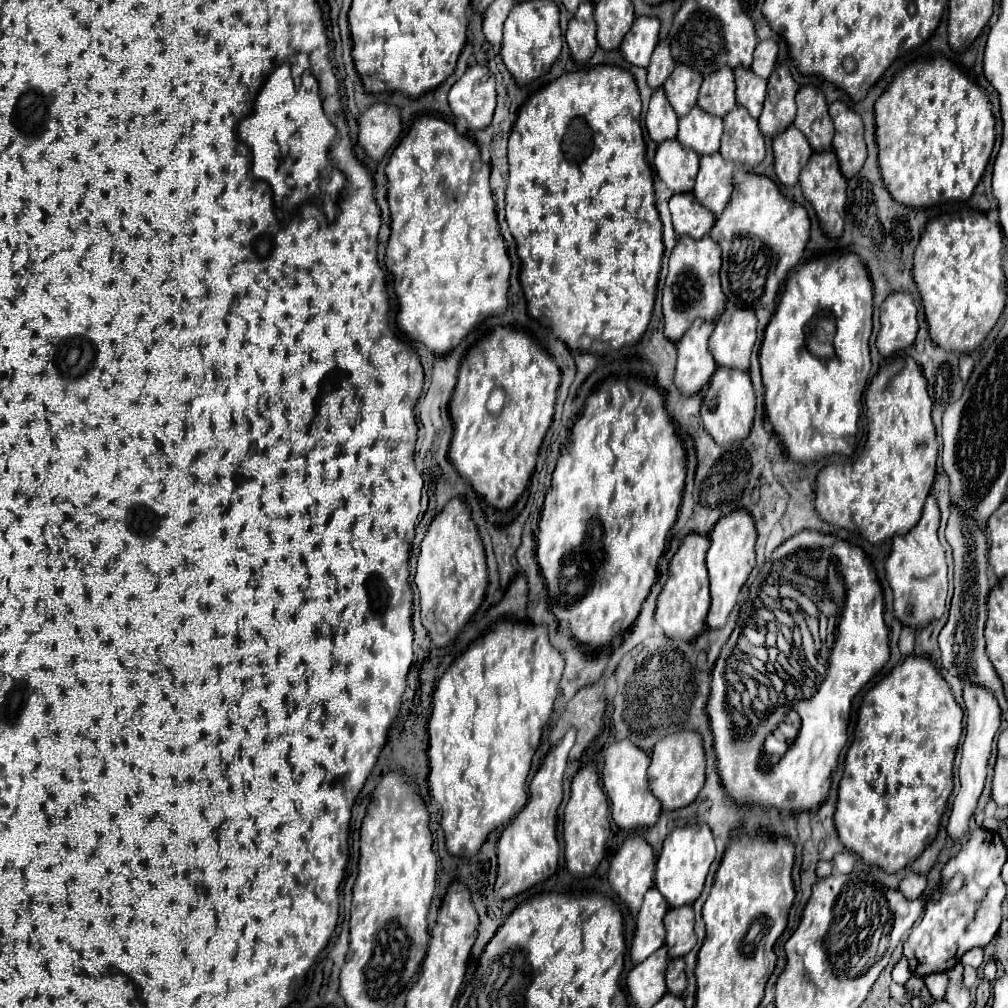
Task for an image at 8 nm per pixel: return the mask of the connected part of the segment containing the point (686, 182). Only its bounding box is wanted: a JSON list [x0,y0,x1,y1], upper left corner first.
[655,139,699,193]

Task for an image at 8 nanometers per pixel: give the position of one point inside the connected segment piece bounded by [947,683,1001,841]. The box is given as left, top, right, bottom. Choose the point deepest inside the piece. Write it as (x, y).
(983, 712)

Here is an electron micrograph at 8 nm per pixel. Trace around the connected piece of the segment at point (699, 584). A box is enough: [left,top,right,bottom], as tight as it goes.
[655,535,709,641]

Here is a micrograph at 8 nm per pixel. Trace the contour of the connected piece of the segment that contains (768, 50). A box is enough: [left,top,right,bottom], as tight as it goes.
[751,39,777,79]

